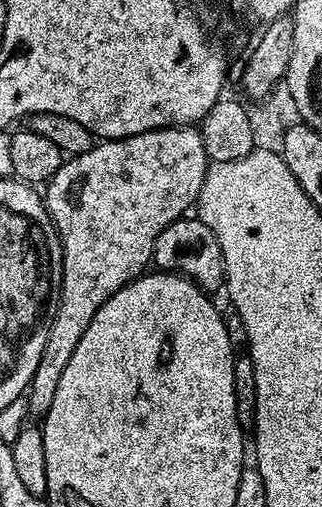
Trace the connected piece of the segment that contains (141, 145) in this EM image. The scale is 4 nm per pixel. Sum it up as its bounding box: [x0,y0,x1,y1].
[24,127,208,415]

